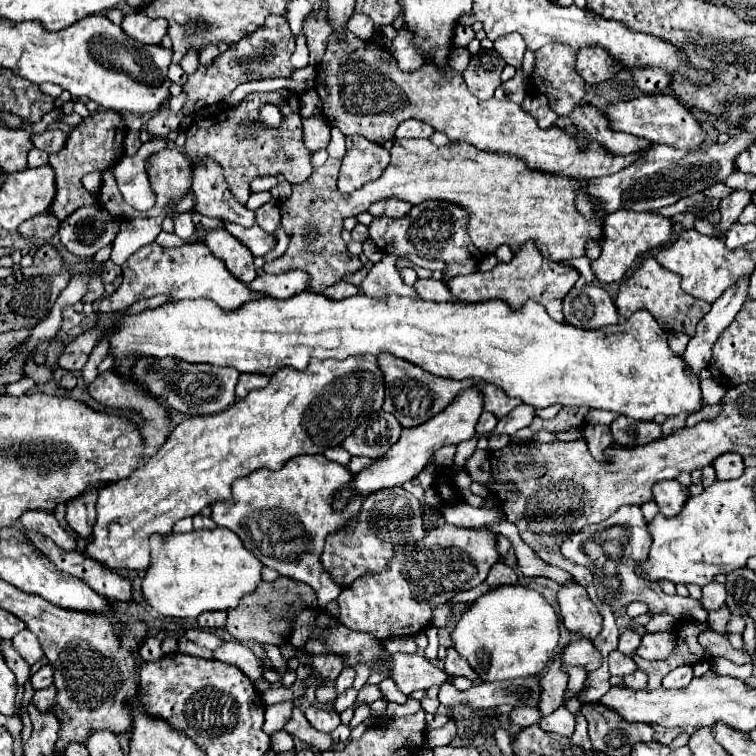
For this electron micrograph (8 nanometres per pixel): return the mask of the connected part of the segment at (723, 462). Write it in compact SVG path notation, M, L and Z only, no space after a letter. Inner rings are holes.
M734 453L720 455L718 459L714 459L712 465L716 469L718 479L722 479L722 481L726 481L726 479L738 479L744 473L744 461L742 461L740 455L734 455Z

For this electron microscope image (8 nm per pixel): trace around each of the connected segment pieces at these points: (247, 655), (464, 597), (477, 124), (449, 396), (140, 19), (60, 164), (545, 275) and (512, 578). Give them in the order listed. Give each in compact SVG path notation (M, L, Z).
M226 641L220 649L214 651L214 659L222 661L222 663L230 663L236 665L244 675L248 675L252 681L262 677L262 669L260 669L260 659L242 643L238 641Z
M480 584L468 591L463 591L462 593L457 593L457 595L452 598L449 602L456 604L456 603L463 603L463 602L474 602L478 597L484 595L490 591L491 588L487 587L485 584Z
M348 29L342 43L334 37L328 39L326 53L316 69L316 93L318 91L322 113L332 127L338 127L344 135L358 133L378 145L392 141L402 121L418 119L446 133L452 141L466 141L482 151L510 153L534 171L572 179L596 179L618 173L642 155L642 151L638 151L626 157L614 157L598 143L590 143L588 151L578 151L576 137L568 137L564 129L558 127L540 129L520 105L498 99L476 99L458 71L450 67L438 71L432 63L424 63L420 69L406 73L384 45L378 41L362 41Z
M382 353L384 357L384 367L380 367L382 375L384 375L384 405L382 409L392 413L402 427L416 427L426 423L428 419L432 419L434 415L438 415L440 411L444 411L456 395L460 395L462 391L474 387L474 379L462 379L462 381L454 381L454 379L438 379L436 375L430 375L428 371L422 371L420 367L410 365L404 359L398 359L390 353Z
M130 13L122 21L122 29L140 43L160 43L168 31L168 23L166 19L150 19L142 13Z
M106 109L86 117L70 133L64 149L50 155L50 165L54 167L54 175L56 175L56 197L48 209L50 215L54 215L58 221L64 221L72 211L76 211L84 205L96 203L94 195L82 187L80 179L82 179L82 175L86 175L90 171L104 171L108 167L114 167L124 157L124 147L122 147L124 135L126 135L126 127L124 127L122 117L118 113L106 111Z
M526 243L520 253L514 255L510 263L498 263L492 271L474 271L470 275L454 277L448 279L448 291L456 301L466 301L466 303L478 303L478 301L490 301L490 299L502 299L510 303L512 309L518 309L524 305L526 299L534 299L536 303L544 305L546 311L552 315L552 319L562 321L562 299L566 293L574 287L578 281L578 271L572 267L564 267L562 263L554 263L538 253L534 243Z
M499 561L491 567L488 577L486 577L486 583L490 587L498 587L498 585L504 585L504 583L514 585L516 583L516 573L509 566Z

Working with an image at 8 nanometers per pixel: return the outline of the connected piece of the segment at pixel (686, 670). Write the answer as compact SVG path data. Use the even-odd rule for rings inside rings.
M682 665L682 667L676 667L668 673L668 677L664 677L662 685L664 687L684 687L692 681L692 667L690 665Z

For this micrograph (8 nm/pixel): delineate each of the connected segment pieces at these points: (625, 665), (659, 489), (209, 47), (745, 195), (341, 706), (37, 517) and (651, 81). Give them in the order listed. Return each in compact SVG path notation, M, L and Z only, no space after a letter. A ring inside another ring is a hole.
M612 651L608 655L608 663L610 663L610 673L612 675L620 675L620 677L624 677L628 673L634 673L638 669L636 663L632 661L632 657L622 655L620 651Z
M662 481L654 485L654 501L660 507L660 513L664 513L666 517L674 517L680 513L680 509L684 507L686 499L690 497L688 487L680 485L678 481Z
M209 43L203 47L199 54L199 64L208 66L219 55L218 46Z
M734 191L732 195L728 195L726 199L720 201L720 213L722 213L720 229L726 231L732 223L736 223L736 219L744 211L744 207L750 203L750 195L752 195L750 191Z
M354 687L346 689L344 693L340 693L340 695L336 697L336 701L334 701L334 709L336 709L338 713L342 713L344 709L352 707L352 705L354 705L354 701L356 701L356 695L358 695L358 691L356 691Z
M24 511L20 521L22 521L24 529L40 531L42 535L50 537L62 549L76 551L76 539L66 529L60 527L60 523L56 521L54 513L50 513L50 511Z
M654 67L632 71L632 75L634 75L638 89L644 93L662 93L670 85L670 77L664 71L658 71Z

